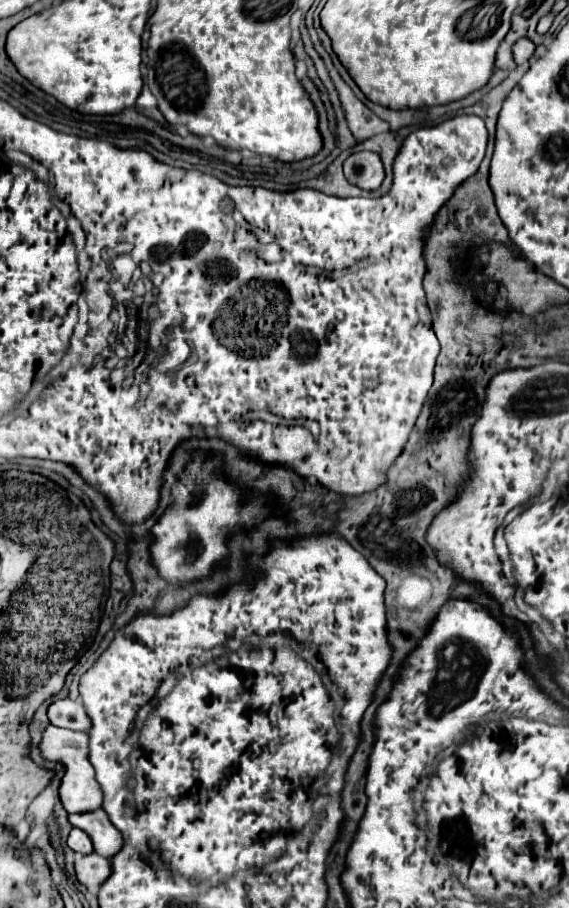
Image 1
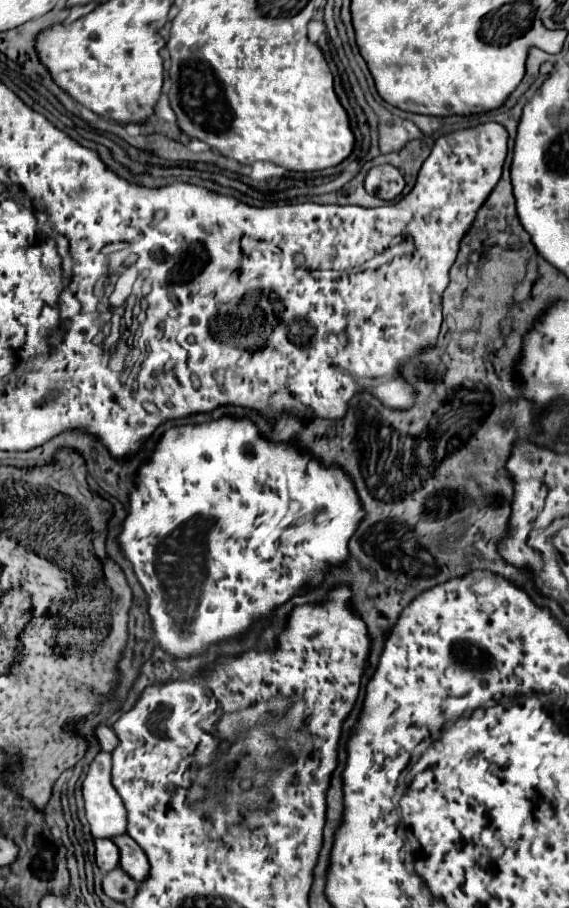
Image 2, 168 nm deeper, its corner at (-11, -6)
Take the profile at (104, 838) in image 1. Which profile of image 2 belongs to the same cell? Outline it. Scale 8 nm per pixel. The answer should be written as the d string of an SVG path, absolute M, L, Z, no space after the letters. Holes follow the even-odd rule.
M125 833L119 837L111 837L111 841L119 847L121 853L121 861L119 865L135 879L135 881L143 881L149 873L149 861L145 851Z

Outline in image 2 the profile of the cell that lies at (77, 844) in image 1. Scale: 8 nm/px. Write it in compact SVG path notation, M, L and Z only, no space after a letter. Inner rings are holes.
M95 839L95 861L97 867L107 873L119 863L119 849L111 839Z

